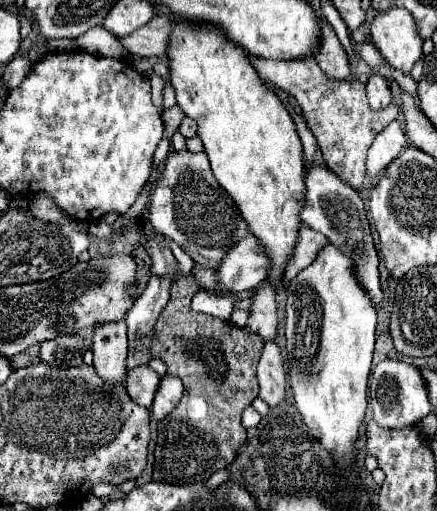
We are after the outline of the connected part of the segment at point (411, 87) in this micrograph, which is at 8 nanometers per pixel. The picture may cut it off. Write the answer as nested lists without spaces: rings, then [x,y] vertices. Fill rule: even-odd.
[[[394,70],[392,73],[392,79],[398,83],[398,85],[404,89],[407,93],[410,93],[412,97],[414,97],[414,100],[416,101],[416,105],[418,105],[418,108],[420,108],[420,101],[418,99],[417,95],[417,87],[418,82],[416,82],[410,74],[404,75],[399,70]]]

